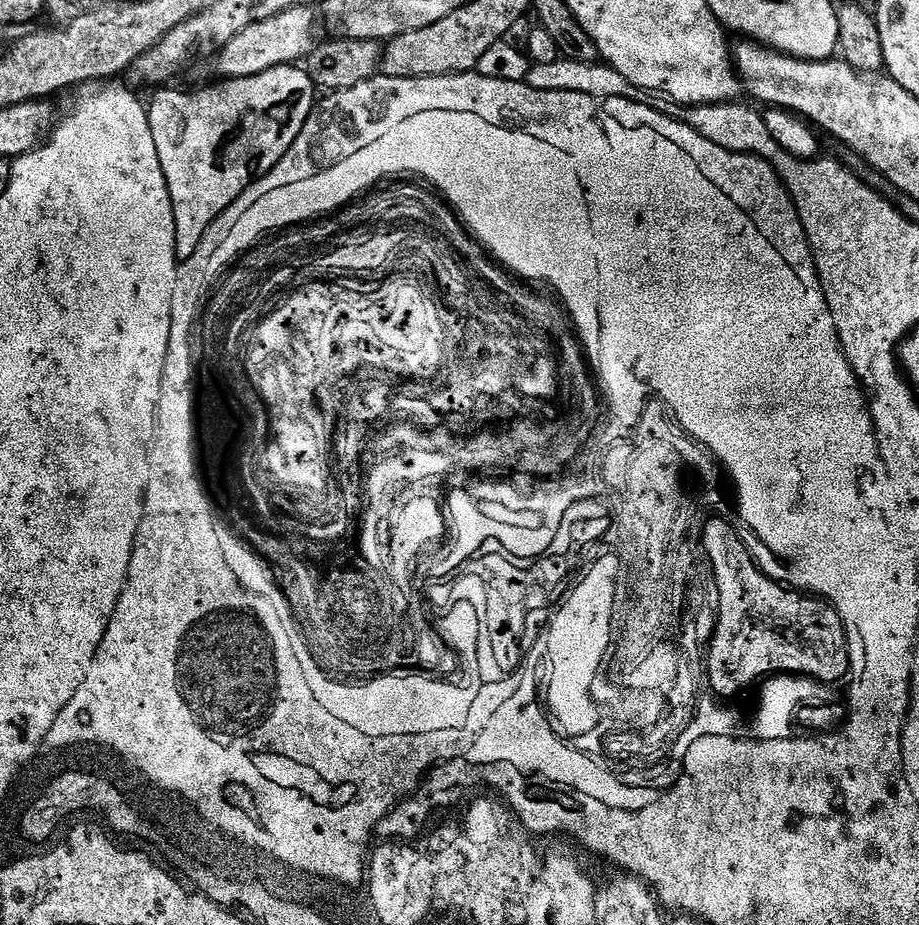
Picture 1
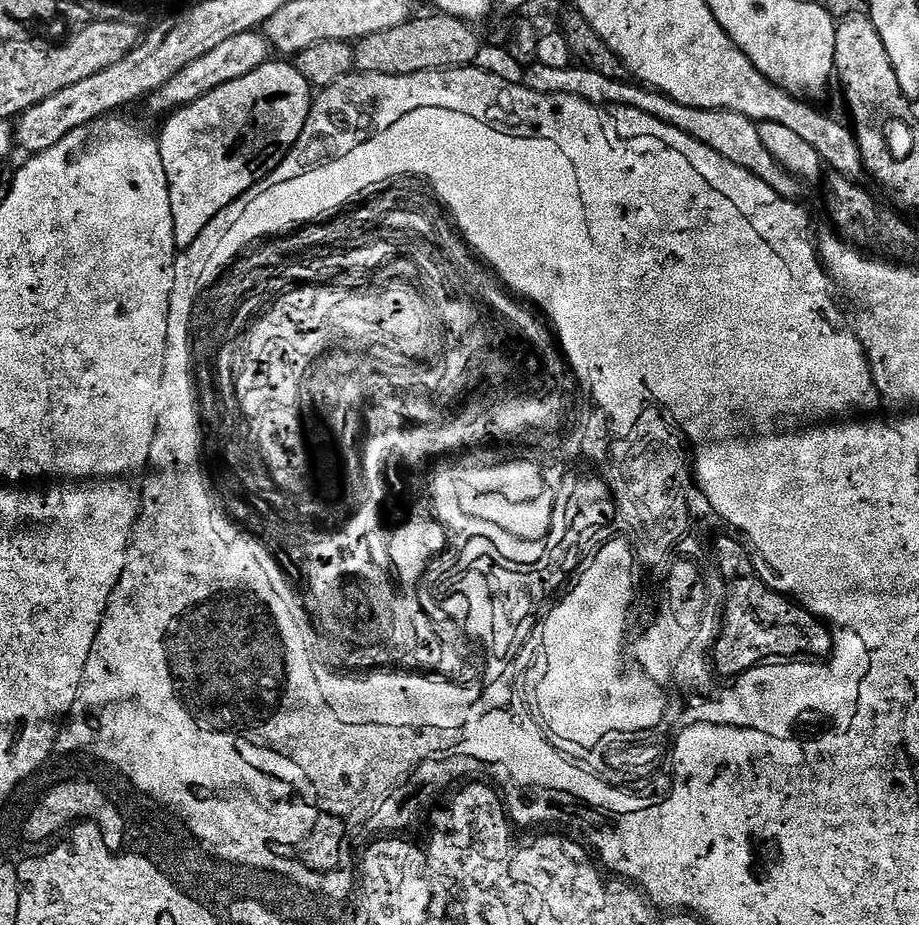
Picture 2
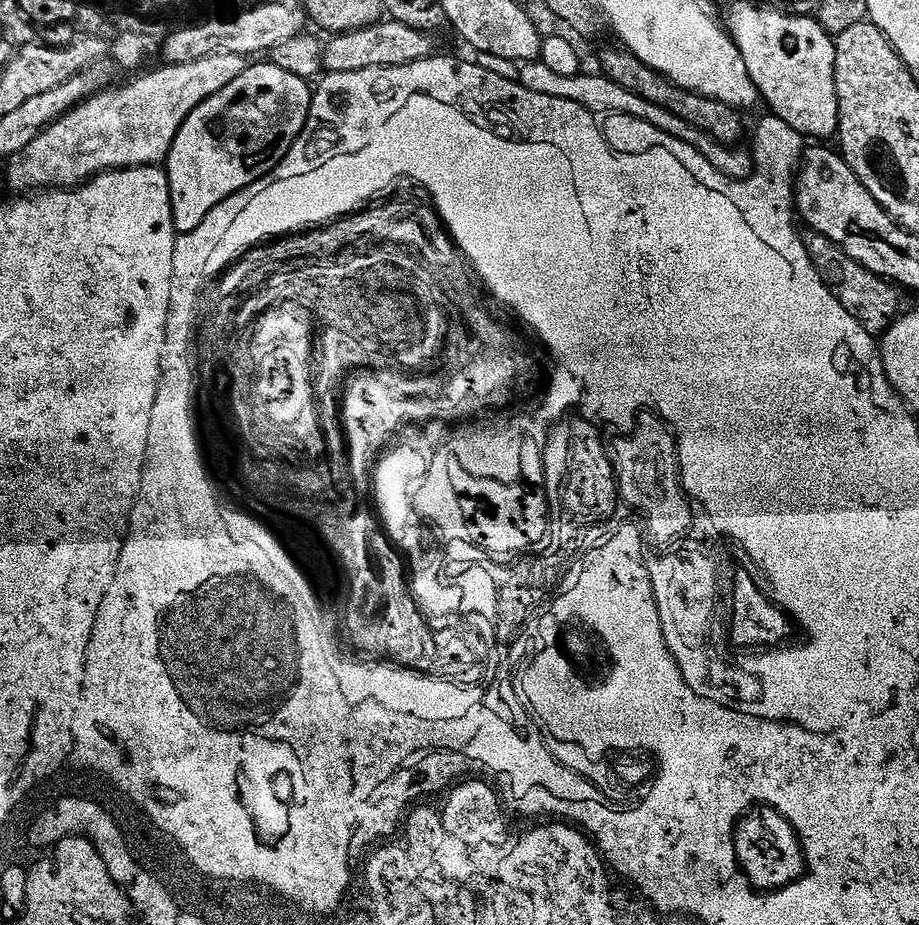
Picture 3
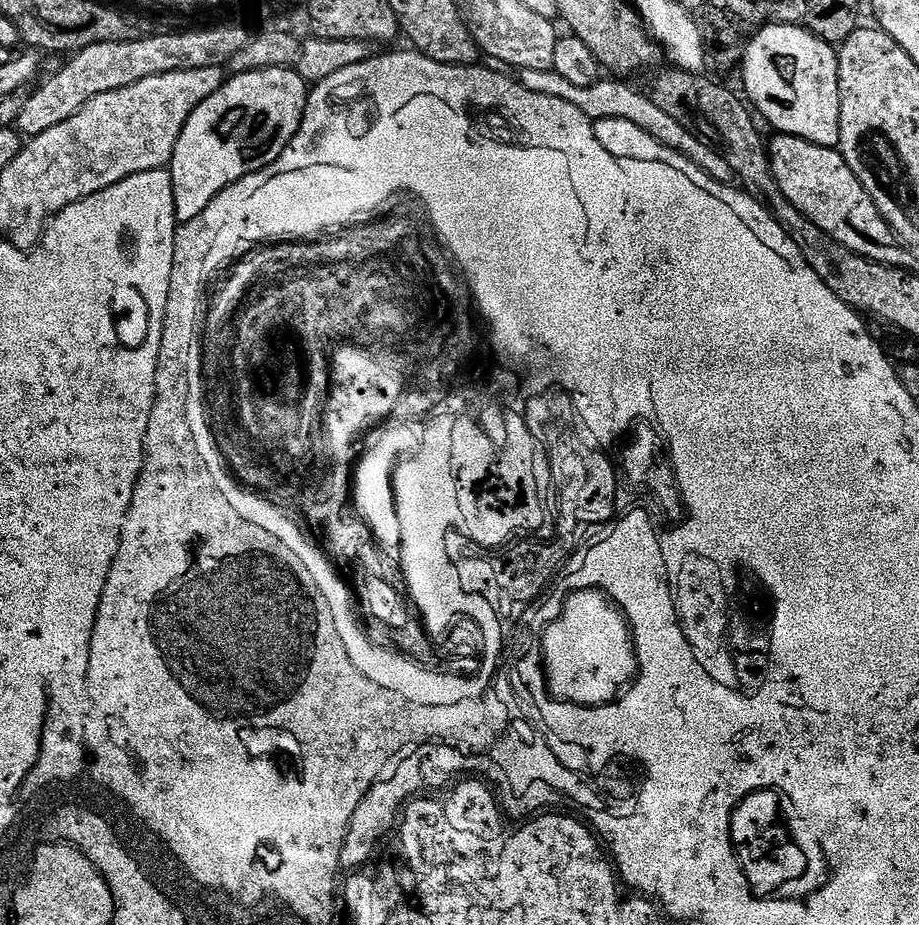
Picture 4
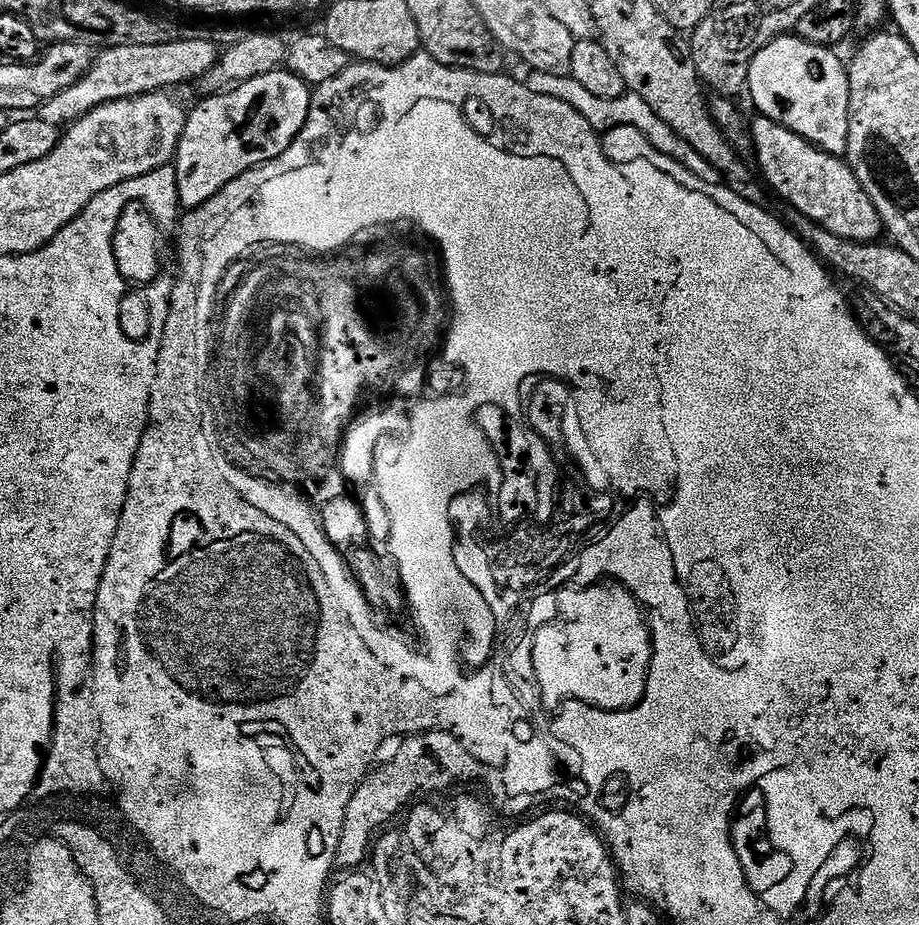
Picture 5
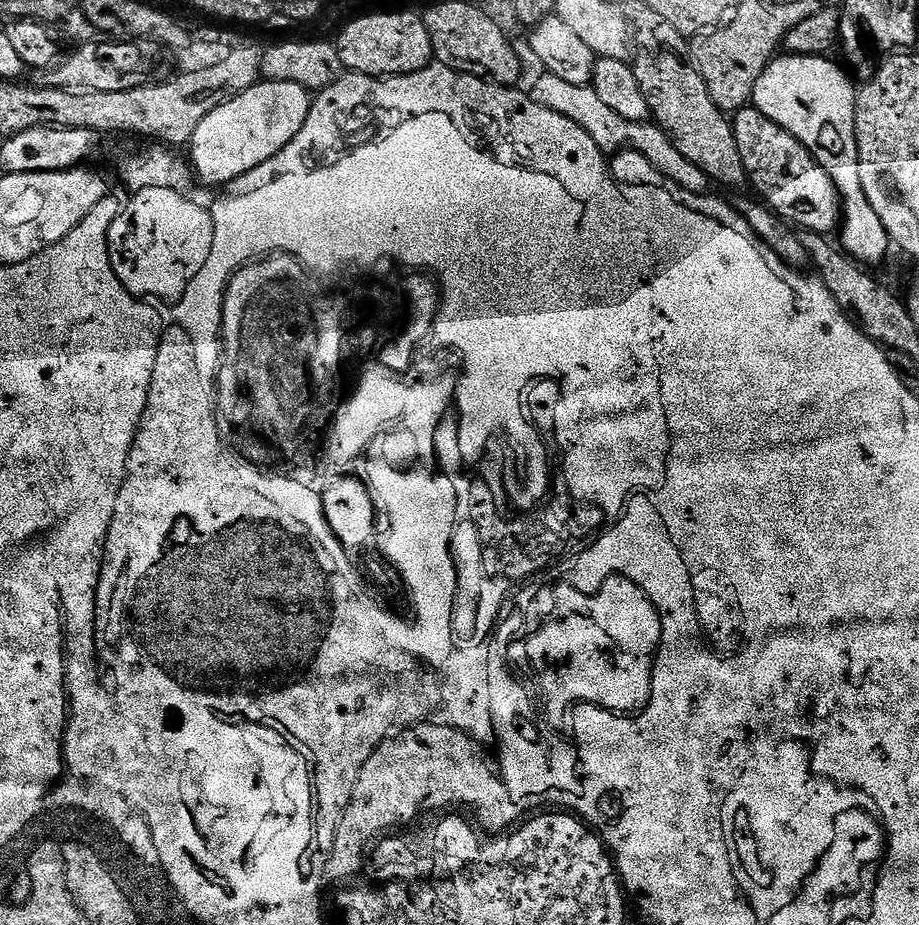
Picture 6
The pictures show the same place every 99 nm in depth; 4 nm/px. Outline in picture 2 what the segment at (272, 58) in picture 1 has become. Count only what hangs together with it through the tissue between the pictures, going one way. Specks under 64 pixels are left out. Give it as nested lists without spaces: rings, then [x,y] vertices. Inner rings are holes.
[[[253,30],[234,34],[234,38],[226,38],[226,42],[220,43],[210,54],[202,54],[198,62],[190,62],[186,70],[178,70],[166,86],[162,86],[157,92],[147,97],[146,105],[152,112],[164,112],[171,114],[177,108],[185,108],[188,104],[194,103],[198,98],[210,94],[210,90],[218,90],[226,82],[234,82],[234,78],[246,78],[250,70],[258,70],[258,66],[269,63],[270,45],[259,31]]]

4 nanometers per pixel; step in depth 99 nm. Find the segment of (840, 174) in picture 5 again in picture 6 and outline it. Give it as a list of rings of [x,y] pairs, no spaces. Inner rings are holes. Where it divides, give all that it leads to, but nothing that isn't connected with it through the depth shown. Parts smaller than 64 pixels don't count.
[[[754,106],[739,109],[731,121],[734,142],[742,166],[748,172],[749,185],[753,189],[756,187],[755,195],[789,225],[804,228],[805,233],[831,233],[831,228],[833,231],[842,220],[840,196],[806,146],[802,146],[802,142],[795,140],[787,130],[766,118],[766,114]]]

